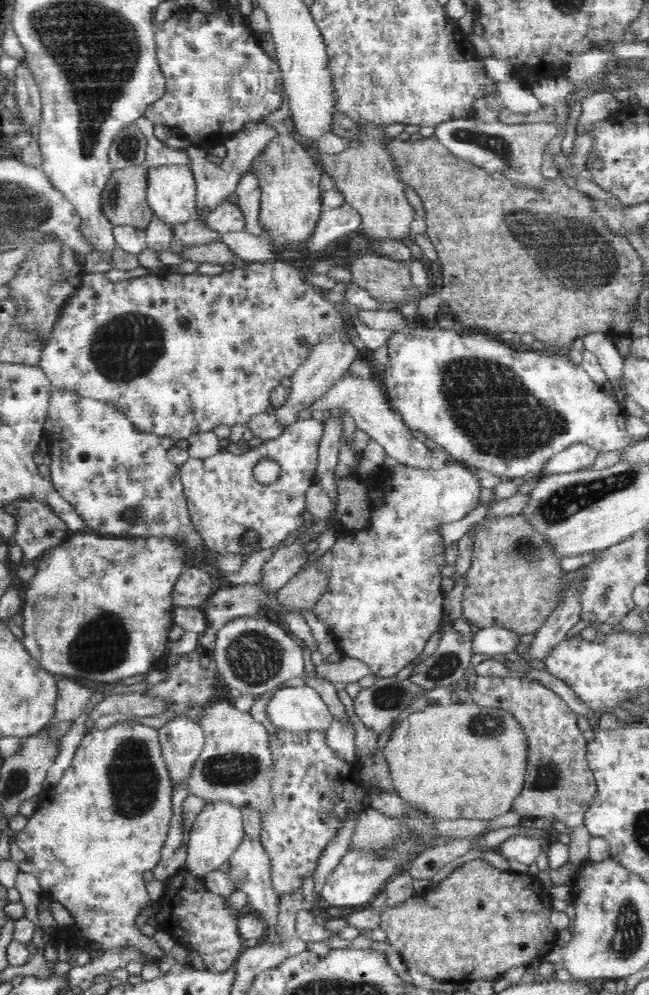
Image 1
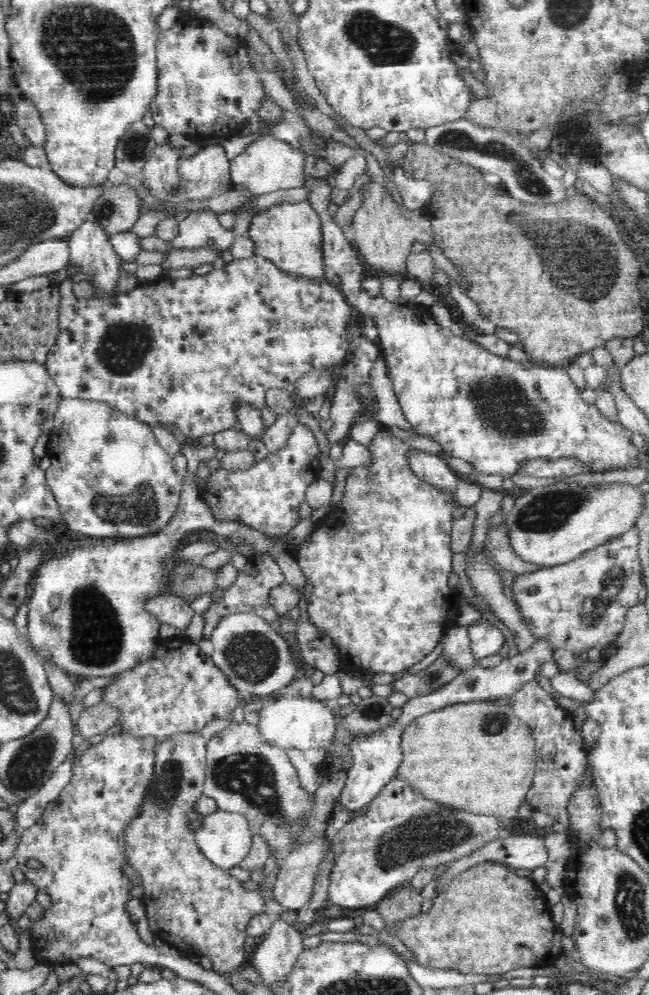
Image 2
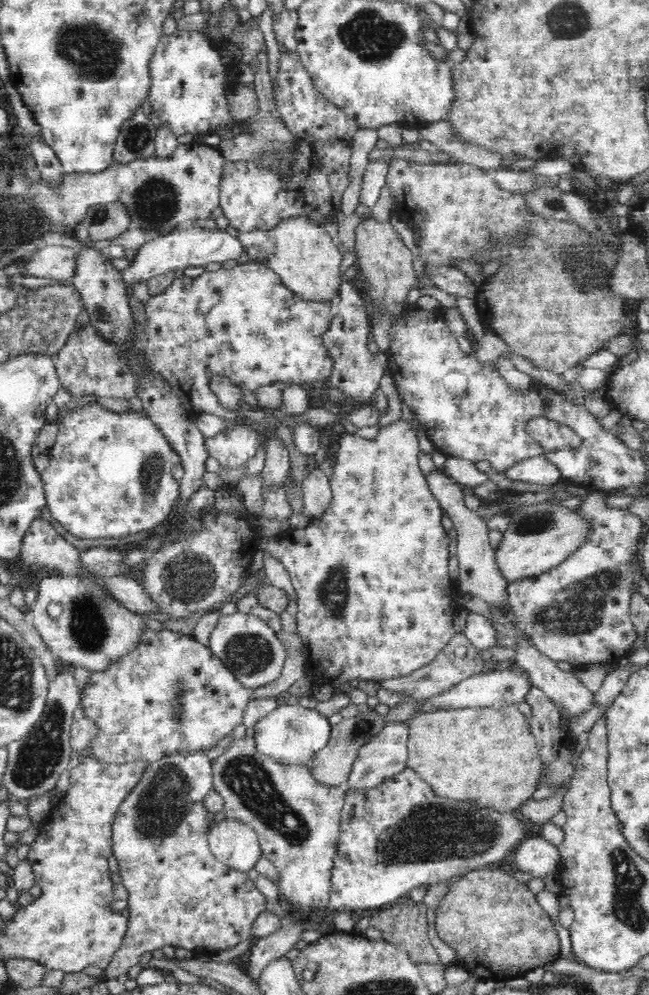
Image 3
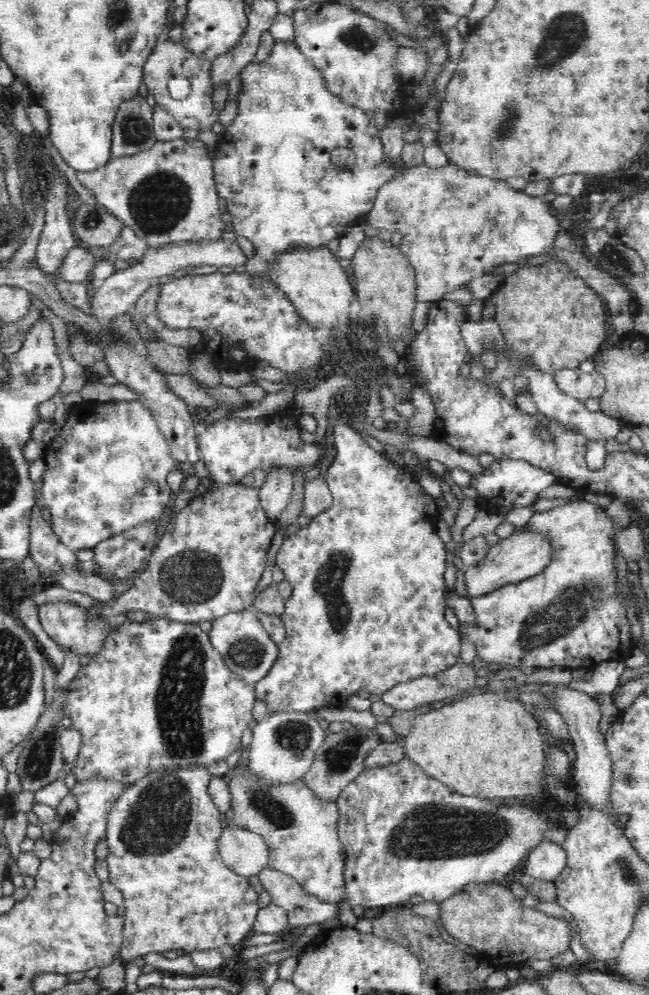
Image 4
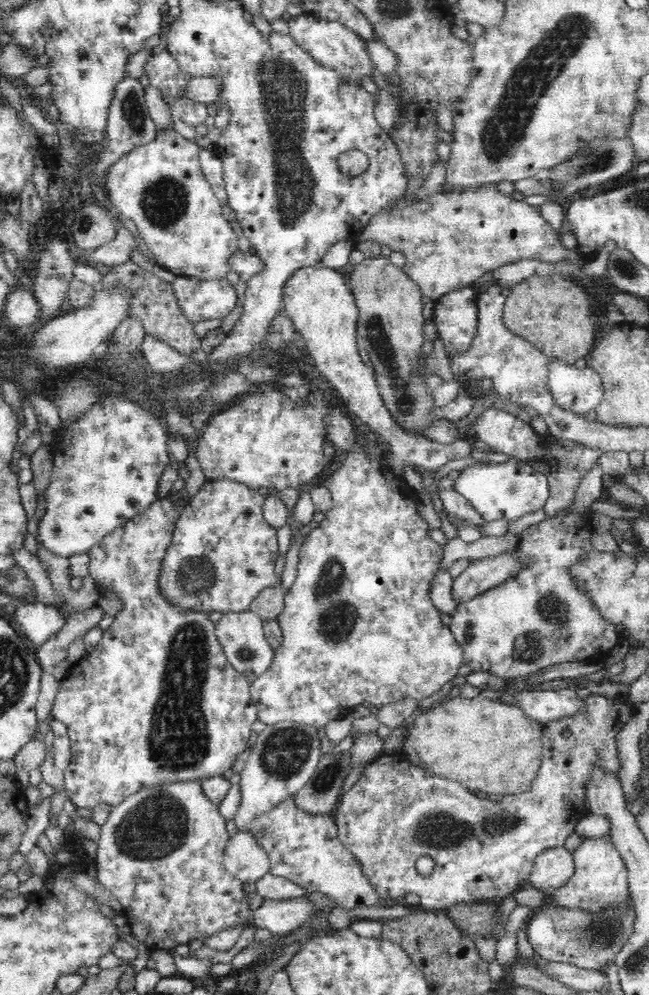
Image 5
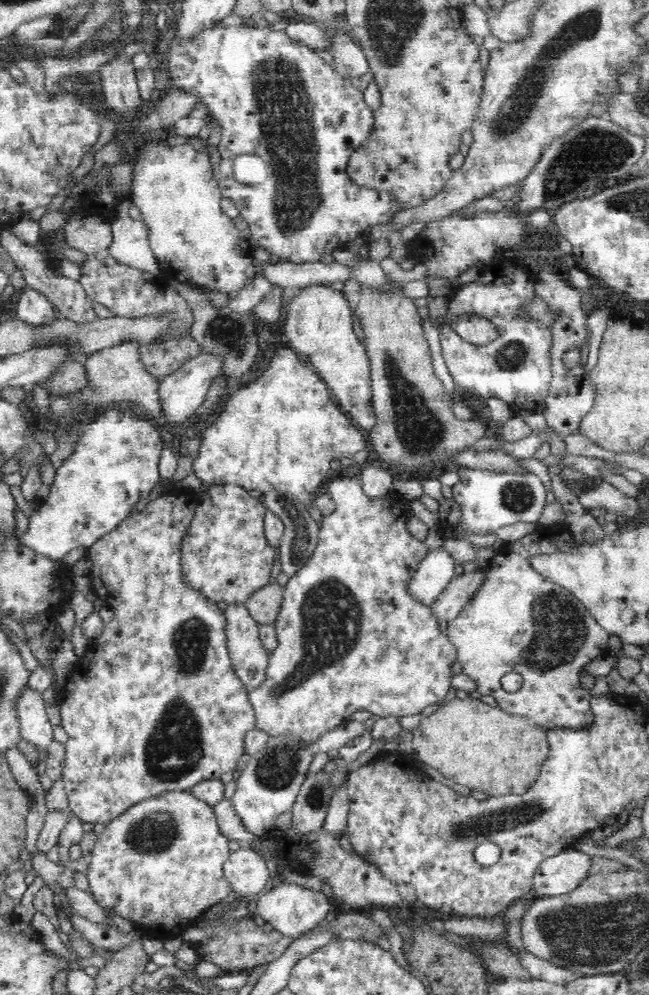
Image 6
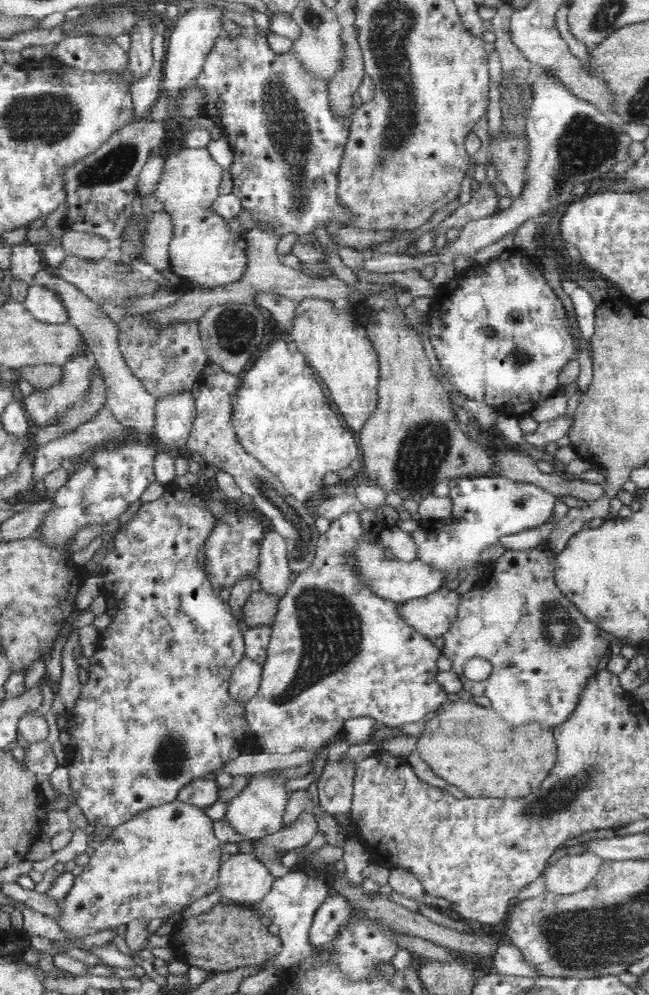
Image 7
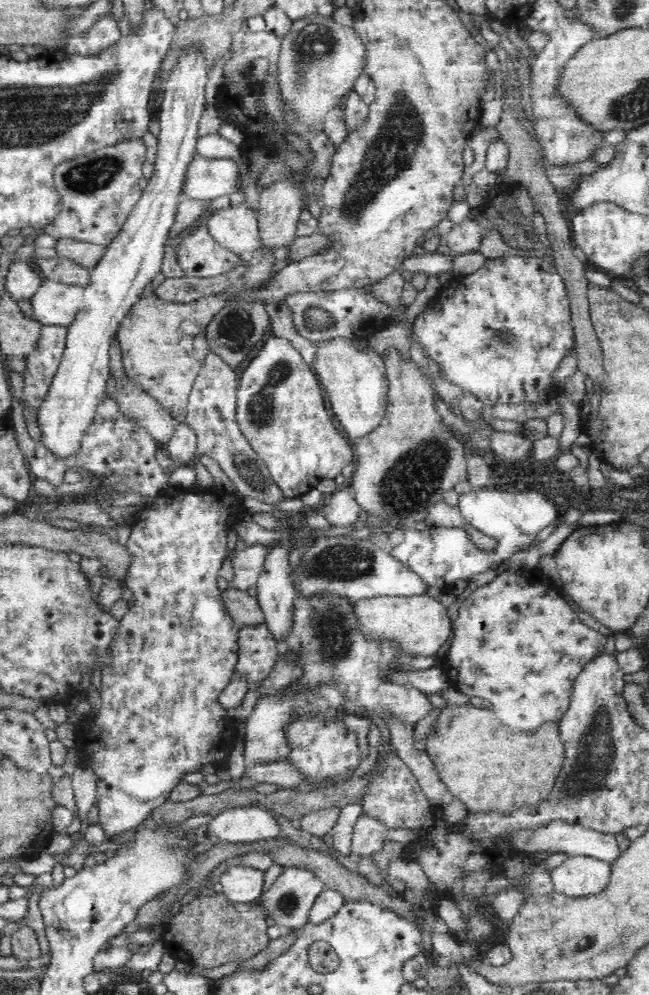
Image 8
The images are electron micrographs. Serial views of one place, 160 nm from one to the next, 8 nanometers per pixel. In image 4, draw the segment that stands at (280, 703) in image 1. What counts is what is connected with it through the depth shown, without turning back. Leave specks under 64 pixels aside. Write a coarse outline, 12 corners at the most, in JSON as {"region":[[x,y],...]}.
{"region":[[270,713],[253,728],[252,771],[303,778],[326,730],[315,715]]}

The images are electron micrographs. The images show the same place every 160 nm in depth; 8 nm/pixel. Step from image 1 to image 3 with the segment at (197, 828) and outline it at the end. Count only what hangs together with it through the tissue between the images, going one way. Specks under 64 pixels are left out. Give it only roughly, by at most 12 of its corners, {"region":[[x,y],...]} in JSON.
{"region":[[228,817],[210,823],[216,860],[240,872],[262,855],[257,832]]}

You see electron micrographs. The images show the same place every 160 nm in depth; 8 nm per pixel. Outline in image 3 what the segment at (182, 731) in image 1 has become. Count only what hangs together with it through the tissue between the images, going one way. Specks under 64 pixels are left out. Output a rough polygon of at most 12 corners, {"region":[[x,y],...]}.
{"region":[[204,751],[148,763],[112,850],[117,979],[253,940],[266,896],[211,853]]}

